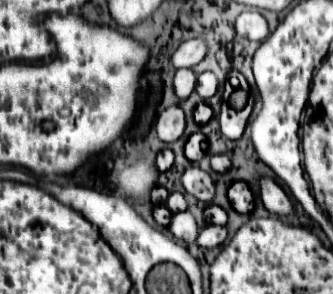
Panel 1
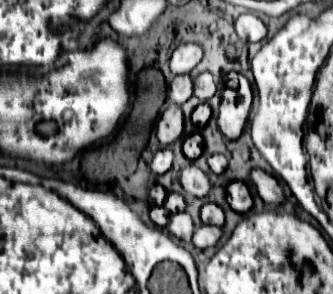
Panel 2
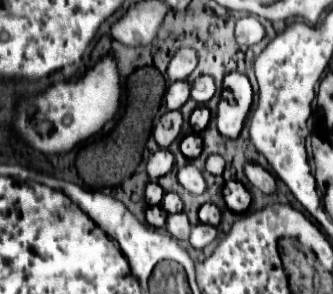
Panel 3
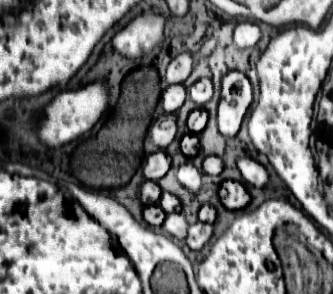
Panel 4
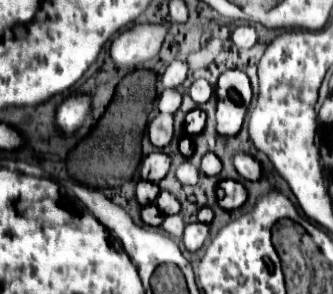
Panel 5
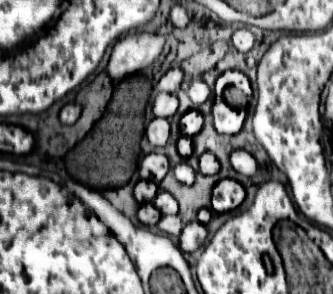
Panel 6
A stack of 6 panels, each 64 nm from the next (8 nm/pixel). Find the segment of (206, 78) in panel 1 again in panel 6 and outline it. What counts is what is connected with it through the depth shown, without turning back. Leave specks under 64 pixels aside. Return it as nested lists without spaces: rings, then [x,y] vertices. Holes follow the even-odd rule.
[[[194,80],[194,82],[190,84],[190,88],[188,88],[188,96],[190,96],[190,100],[194,102],[194,106],[200,106],[202,102],[208,100],[210,88],[208,88],[206,82],[202,82],[202,80]]]

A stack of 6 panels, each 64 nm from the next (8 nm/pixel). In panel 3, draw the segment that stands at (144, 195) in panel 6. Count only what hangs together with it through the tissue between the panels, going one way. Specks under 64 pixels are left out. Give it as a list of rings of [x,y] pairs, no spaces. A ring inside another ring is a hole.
[[[150,182],[146,186],[146,202],[150,206],[154,206],[154,204],[158,206],[162,202],[162,196],[164,196],[164,190],[162,190],[162,186],[158,182]]]

